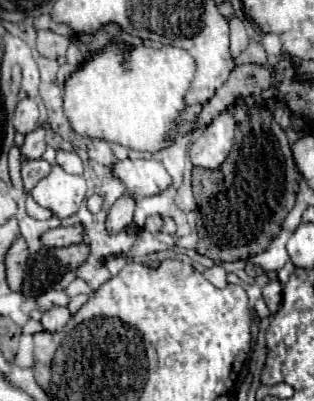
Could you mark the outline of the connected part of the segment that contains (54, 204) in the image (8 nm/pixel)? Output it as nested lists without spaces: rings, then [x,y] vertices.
[[[53,166],[51,174],[45,176],[31,194],[39,206],[51,210],[59,218],[67,218],[79,210],[85,200],[85,192],[87,186],[83,176],[75,176],[65,172],[61,166]]]

